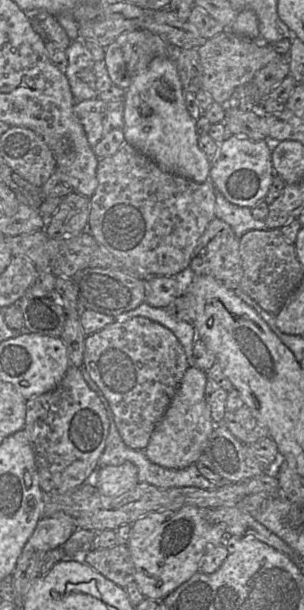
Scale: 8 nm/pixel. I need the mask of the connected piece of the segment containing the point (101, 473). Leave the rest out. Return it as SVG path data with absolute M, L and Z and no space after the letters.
M131 462L104 466L96 469L85 482L95 486L104 496L117 497L138 484L137 467Z

